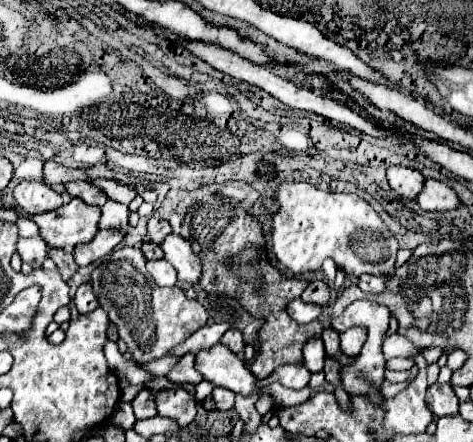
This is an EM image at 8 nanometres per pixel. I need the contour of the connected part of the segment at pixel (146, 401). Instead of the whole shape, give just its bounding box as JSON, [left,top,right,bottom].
[131,391,157,419]

